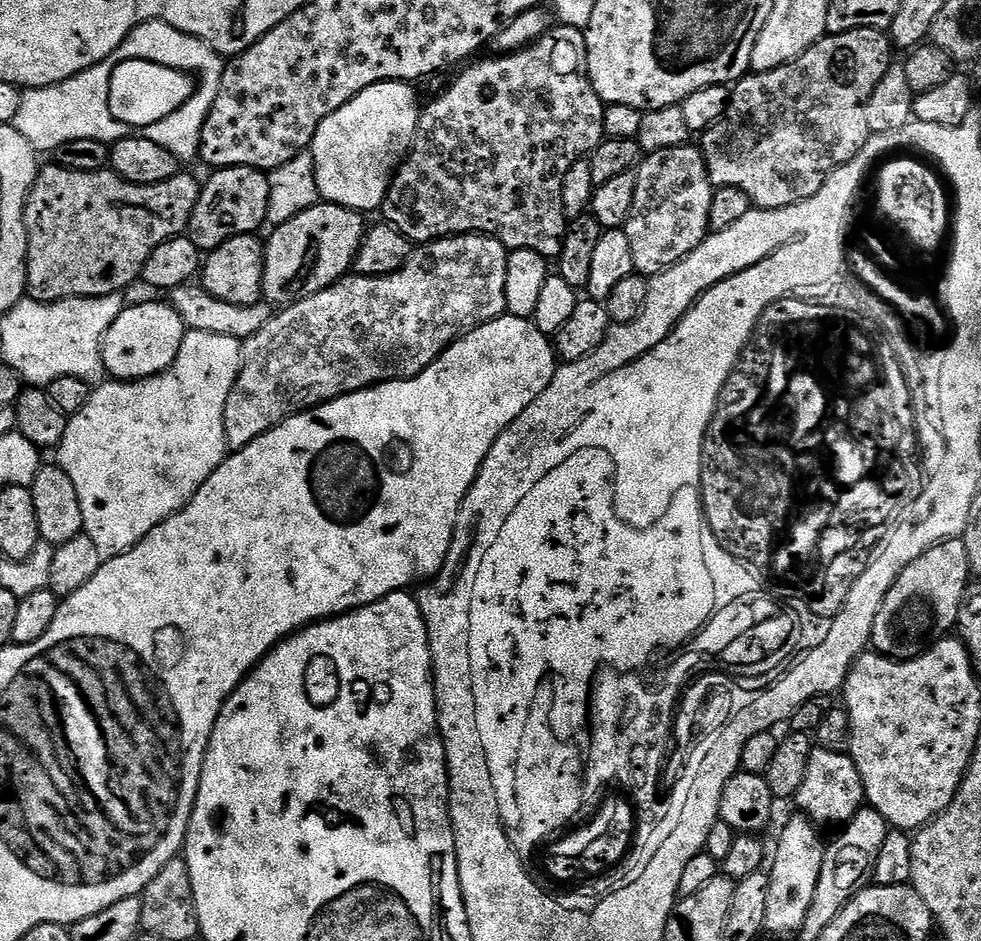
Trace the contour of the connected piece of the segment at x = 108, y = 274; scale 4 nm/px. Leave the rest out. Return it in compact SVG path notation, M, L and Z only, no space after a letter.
M55 162L49 164L49 168L41 167L37 171L36 181L32 183L32 188L28 192L28 203L24 205L24 224L28 227L28 286L26 292L31 299L41 300L47 304L53 304L55 300L69 300L83 296L105 296L115 292L123 293L124 288L130 287L135 280L139 281L146 266L146 258L150 258L150 254L154 254L154 250L158 246L162 246L162 242L181 235L187 229L202 187L199 179L196 181L194 177L187 176L187 174L181 174L157 184L131 184L111 170L79 172L62 168Z

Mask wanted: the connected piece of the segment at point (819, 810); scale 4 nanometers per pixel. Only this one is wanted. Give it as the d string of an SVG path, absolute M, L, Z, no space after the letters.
M813 747L810 762L806 768L806 778L796 792L794 804L799 811L817 825L836 824L843 826L858 814L860 808L865 807L864 783L858 766L852 761L848 752L835 752L825 748Z

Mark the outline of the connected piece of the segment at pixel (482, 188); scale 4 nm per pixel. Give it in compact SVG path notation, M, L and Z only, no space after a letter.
M552 26L539 40L529 44L527 48L520 49L519 52L496 54L493 60L479 60L469 63L463 69L465 72L437 100L423 105L412 150L404 157L404 163L396 169L392 184L388 187L382 209L383 219L394 225L405 238L411 240L416 246L430 244L434 240L444 240L447 236L483 234L496 237L509 250L525 248L526 250L534 250L546 258L559 257L564 236L568 232L570 223L562 206L564 172L570 170L570 166L574 162L585 159L599 146L601 140L605 139L604 109L606 105L598 98L598 94L588 77L588 51L586 50L584 33L578 28Z

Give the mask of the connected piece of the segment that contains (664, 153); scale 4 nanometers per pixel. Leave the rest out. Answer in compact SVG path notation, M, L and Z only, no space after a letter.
M691 143L647 153L635 174L634 206L623 230L634 250L636 272L651 278L665 268L672 268L679 260L685 260L708 239L714 185L704 155Z

